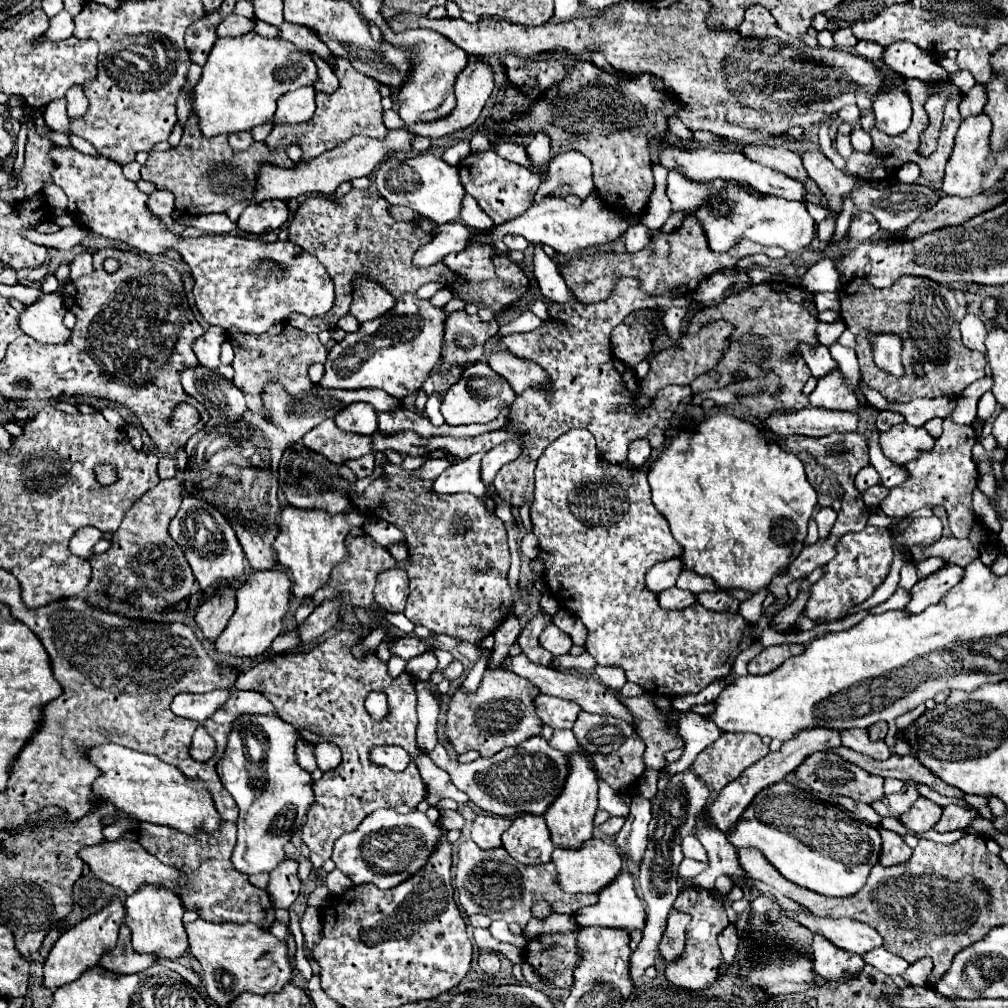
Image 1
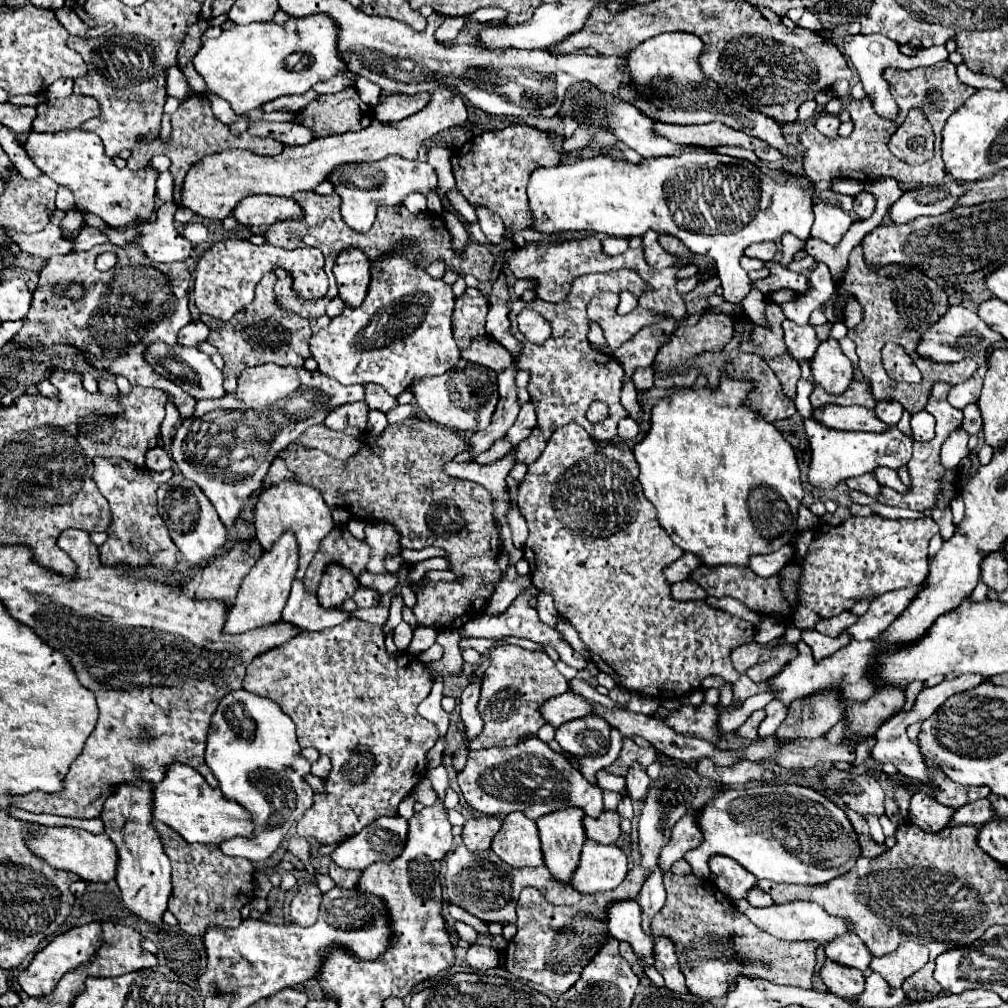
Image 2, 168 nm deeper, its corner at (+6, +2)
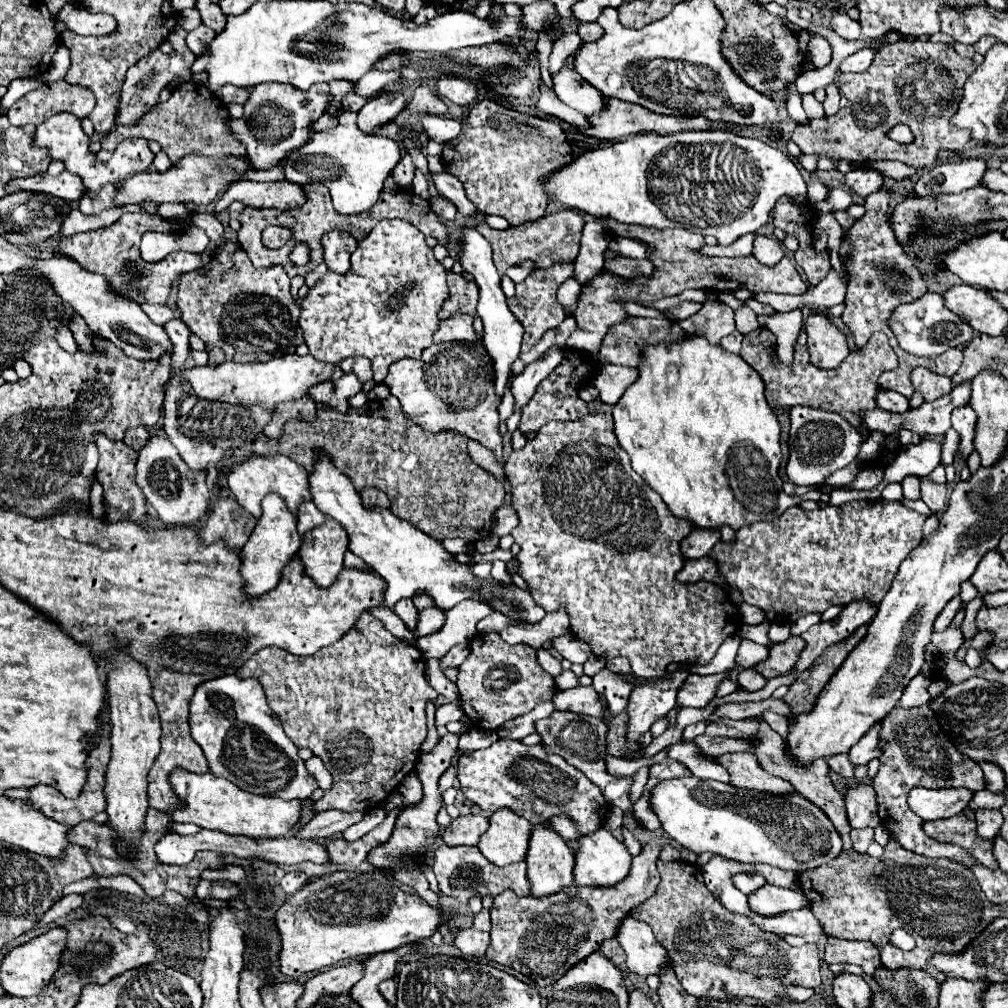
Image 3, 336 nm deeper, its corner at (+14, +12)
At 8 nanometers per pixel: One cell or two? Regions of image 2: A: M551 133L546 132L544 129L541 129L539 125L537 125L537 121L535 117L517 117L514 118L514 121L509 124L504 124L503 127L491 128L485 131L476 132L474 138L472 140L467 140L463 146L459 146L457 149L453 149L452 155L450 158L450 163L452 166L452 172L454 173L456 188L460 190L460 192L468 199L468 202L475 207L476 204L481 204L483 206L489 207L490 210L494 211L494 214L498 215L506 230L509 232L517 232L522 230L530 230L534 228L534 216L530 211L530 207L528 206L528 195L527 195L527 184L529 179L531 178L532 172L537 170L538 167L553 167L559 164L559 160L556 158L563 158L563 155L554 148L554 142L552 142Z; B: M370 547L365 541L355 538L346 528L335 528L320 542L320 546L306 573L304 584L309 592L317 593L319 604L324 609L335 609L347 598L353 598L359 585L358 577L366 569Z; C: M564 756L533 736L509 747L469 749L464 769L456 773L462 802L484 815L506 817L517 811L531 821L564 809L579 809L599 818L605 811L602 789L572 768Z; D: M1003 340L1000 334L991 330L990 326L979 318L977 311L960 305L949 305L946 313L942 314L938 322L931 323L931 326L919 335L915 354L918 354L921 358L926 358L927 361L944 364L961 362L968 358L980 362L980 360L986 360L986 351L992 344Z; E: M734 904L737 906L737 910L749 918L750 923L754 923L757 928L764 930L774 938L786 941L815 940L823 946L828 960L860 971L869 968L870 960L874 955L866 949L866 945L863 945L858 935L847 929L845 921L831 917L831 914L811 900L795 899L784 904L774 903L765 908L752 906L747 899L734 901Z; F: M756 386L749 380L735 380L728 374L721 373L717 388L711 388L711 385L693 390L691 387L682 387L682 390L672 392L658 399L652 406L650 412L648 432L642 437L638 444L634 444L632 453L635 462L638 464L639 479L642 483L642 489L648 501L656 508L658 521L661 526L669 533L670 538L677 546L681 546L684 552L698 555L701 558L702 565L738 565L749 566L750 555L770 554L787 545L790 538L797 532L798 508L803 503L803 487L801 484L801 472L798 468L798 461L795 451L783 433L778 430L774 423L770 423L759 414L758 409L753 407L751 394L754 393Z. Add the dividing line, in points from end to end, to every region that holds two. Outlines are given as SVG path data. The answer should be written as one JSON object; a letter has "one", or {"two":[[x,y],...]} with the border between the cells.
{"A":"one","B":{"two":[[357,577],[347,567],[332,561],[323,571],[317,585],[317,592]]},"C":"one","D":"one","E":{"two":[[850,933],[836,934],[823,946]]},"F":"one"}

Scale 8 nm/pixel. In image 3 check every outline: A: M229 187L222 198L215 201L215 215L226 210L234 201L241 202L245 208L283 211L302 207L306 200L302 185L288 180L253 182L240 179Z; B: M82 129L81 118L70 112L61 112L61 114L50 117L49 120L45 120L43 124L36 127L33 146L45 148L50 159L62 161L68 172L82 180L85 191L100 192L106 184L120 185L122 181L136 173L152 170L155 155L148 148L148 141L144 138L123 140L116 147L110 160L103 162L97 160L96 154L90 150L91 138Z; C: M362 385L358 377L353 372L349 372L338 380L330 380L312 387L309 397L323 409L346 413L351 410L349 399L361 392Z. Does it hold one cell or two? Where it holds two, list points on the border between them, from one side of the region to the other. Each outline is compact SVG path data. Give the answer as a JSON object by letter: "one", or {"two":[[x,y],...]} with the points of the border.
{"A":"one","B":"one","C":"one"}

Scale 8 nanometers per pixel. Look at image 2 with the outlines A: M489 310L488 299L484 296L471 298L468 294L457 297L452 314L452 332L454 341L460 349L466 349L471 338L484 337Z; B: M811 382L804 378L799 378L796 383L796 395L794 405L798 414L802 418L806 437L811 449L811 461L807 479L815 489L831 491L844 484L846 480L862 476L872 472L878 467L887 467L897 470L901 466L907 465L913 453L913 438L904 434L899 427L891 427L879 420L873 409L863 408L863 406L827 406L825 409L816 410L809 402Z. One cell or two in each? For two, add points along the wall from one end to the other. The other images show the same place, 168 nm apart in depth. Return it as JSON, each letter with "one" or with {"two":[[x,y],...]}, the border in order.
{"A":"one","B":{"two":[[813,409],[812,415],[815,418],[835,429],[885,432],[891,427]]}}

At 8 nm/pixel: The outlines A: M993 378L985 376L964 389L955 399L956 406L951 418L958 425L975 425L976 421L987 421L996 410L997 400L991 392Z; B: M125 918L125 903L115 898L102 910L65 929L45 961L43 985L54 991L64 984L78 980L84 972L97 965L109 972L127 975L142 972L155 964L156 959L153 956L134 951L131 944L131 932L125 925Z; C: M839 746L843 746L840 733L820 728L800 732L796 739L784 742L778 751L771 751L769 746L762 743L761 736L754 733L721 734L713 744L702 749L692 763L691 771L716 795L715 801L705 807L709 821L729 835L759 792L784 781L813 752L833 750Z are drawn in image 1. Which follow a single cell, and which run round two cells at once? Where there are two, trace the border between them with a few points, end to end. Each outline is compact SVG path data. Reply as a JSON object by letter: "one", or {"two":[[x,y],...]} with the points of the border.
{"A":{"two":[[990,391],[986,391],[977,401],[977,420]]},"B":{"two":[[124,925],[118,930],[114,947],[97,961],[98,964]]},"C":{"two":[[770,750],[743,771],[715,794]]}}

